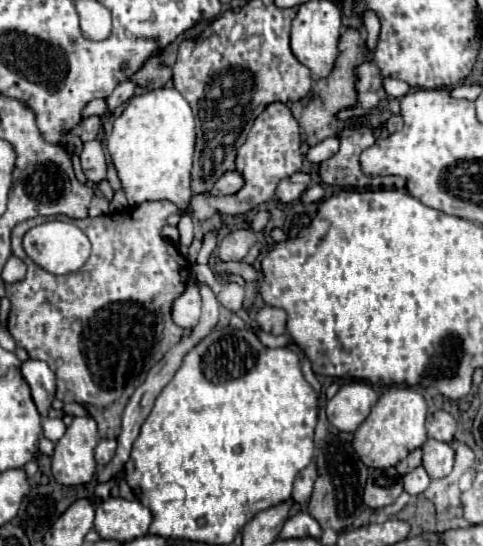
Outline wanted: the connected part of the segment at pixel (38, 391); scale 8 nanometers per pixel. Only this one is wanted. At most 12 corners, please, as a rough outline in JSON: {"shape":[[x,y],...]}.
{"shape":[[24,361],[30,385],[38,413],[46,417],[56,393],[54,371],[46,361]]}

